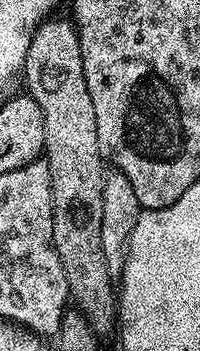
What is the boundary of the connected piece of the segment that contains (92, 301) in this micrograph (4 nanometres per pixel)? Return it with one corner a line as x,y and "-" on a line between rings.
46,18
45,21
37,27
35,34
31,38
31,46
27,46
27,58
23,69
23,81
27,87
27,94
31,98
35,98
35,102
39,102
39,110
43,110
43,138
45,139
45,151
43,158
49,165
49,173
51,174
51,192
53,194
53,241
55,242
55,250
59,250
59,262
63,262
63,270
67,274
67,282
69,283
69,295
76,309
86,316
91,326
99,334
105,334
118,327
119,324
119,296
115,291
114,277
109,274
107,266
107,258
103,258
103,237
100,232
103,231
103,190
105,189
105,177
107,175
107,164
101,154
99,146
99,138
95,130
95,106
91,103
91,93
87,91
87,78
83,74
83,54
79,46
79,34
77,26
72,19
53,20
54,18

